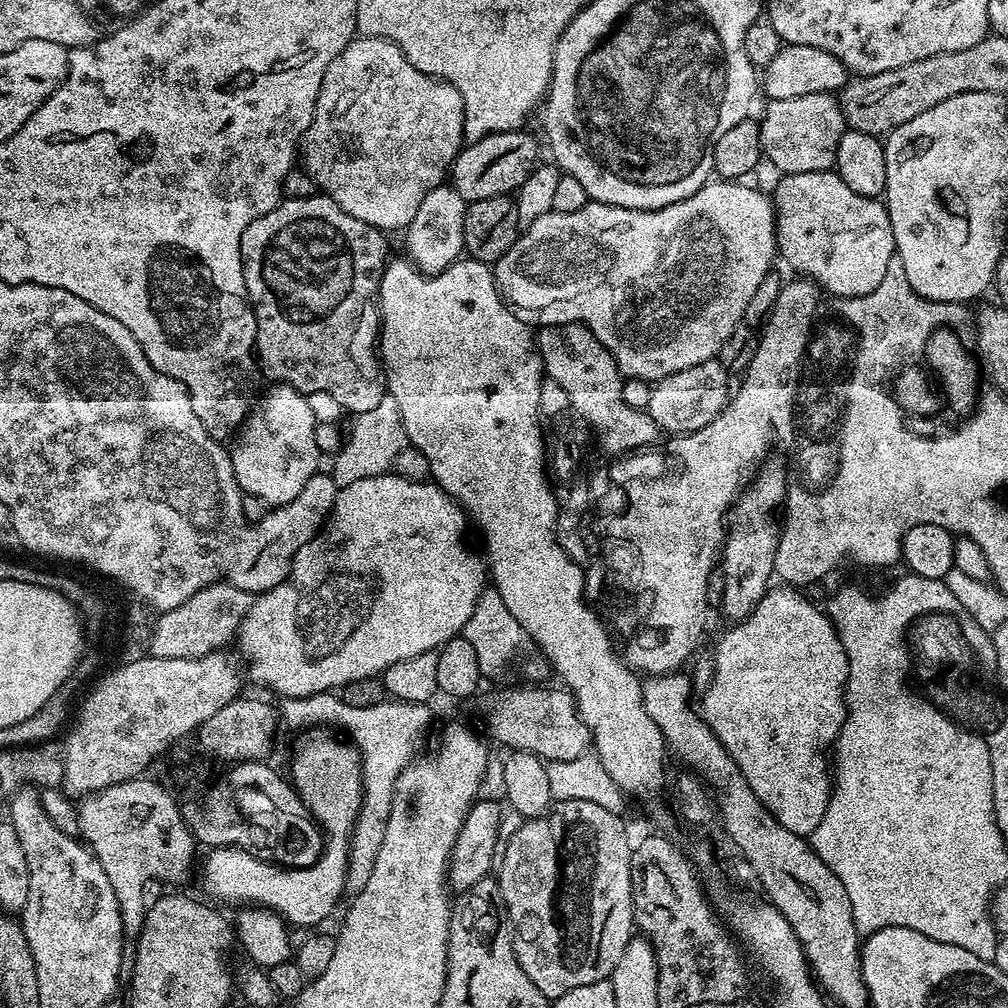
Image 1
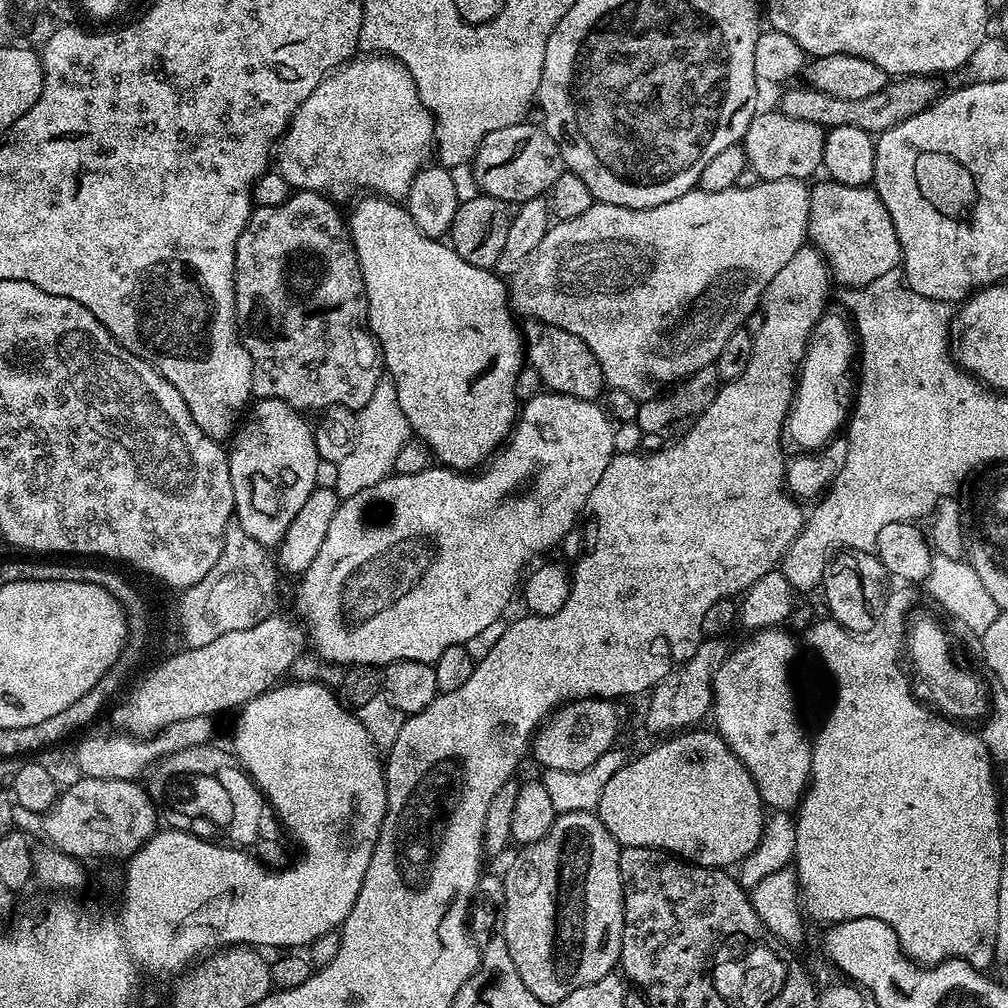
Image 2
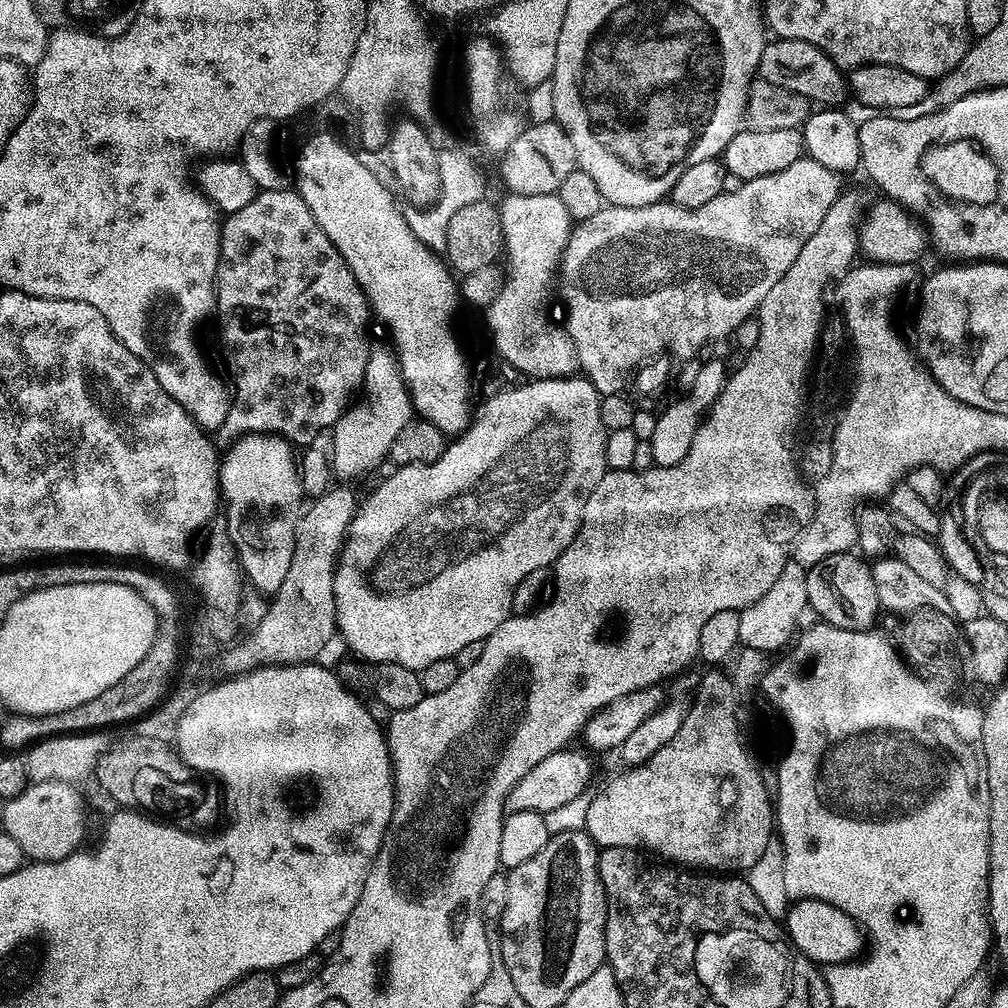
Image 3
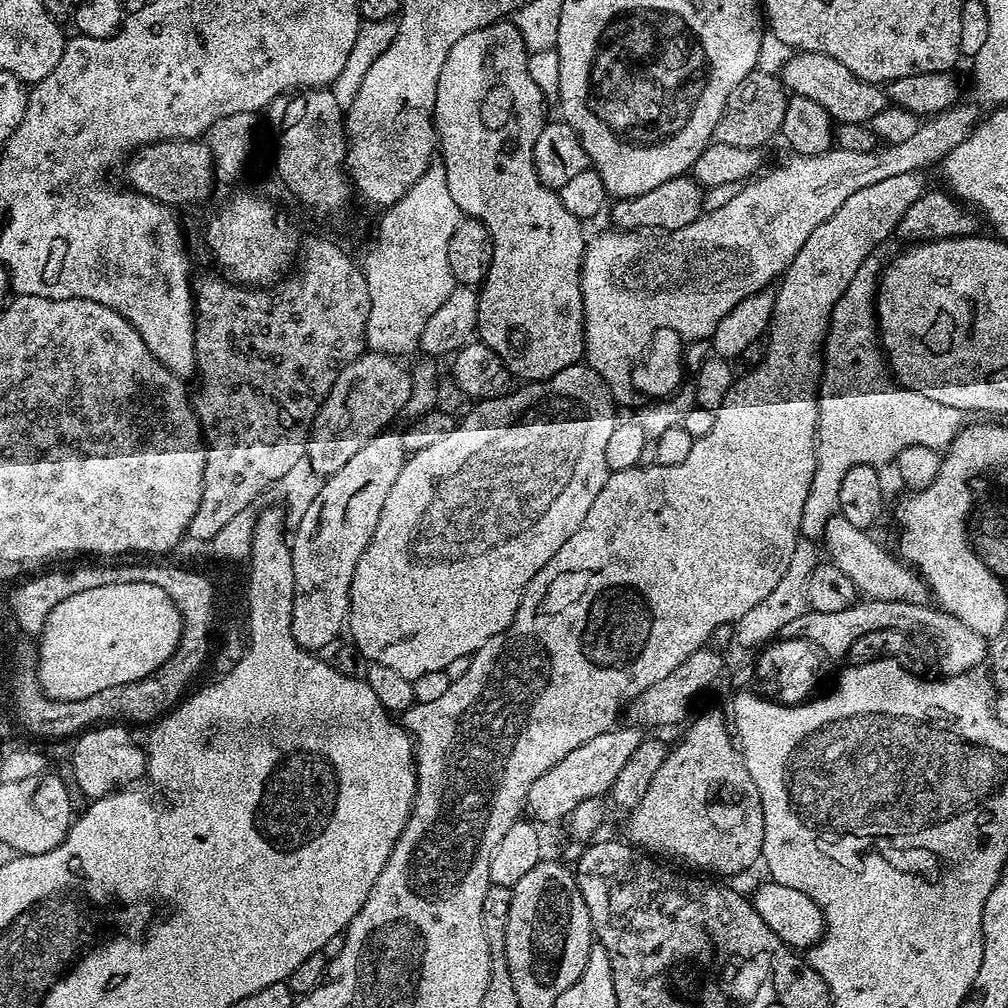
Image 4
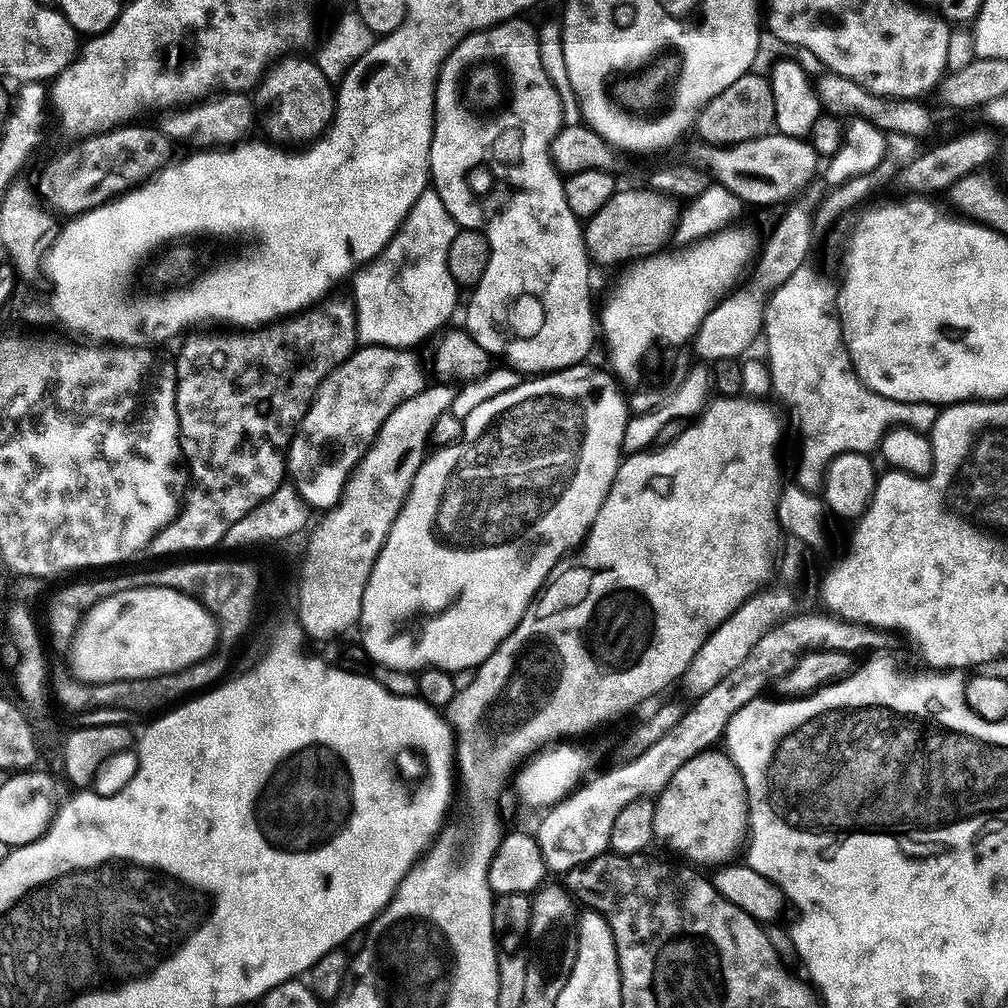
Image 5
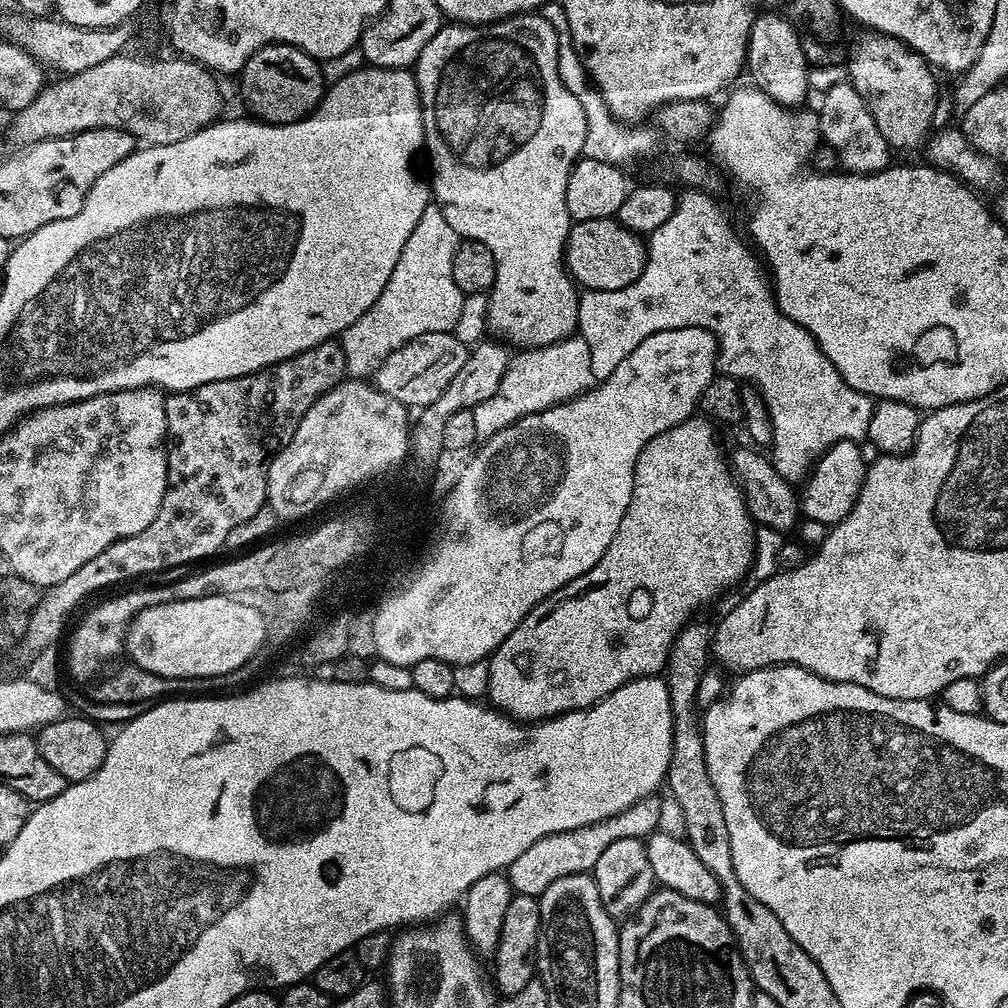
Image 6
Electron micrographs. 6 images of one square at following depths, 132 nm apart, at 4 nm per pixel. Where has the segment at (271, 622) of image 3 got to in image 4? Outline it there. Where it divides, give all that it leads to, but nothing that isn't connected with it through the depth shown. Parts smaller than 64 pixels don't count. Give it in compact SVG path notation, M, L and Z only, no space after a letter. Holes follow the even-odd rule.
M385 430L377 434L369 444L362 446L342 470L323 481L318 496L307 507L306 514L294 525L296 537L291 537L292 561L294 562L294 610L292 611L292 633L300 648L317 650L333 641L345 631L350 606L350 586L354 582L354 566L366 550L370 538L380 521L386 506L386 494L398 479L406 453L399 431Z

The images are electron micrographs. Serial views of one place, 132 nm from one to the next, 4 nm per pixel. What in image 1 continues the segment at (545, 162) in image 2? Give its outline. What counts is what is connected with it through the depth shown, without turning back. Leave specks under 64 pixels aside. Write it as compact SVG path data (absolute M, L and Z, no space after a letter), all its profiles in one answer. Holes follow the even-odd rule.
M525 130L514 132L499 132L490 134L473 144L465 143L460 153L456 155L450 169L450 184L466 202L507 196L530 178L541 159L540 148L536 140Z

